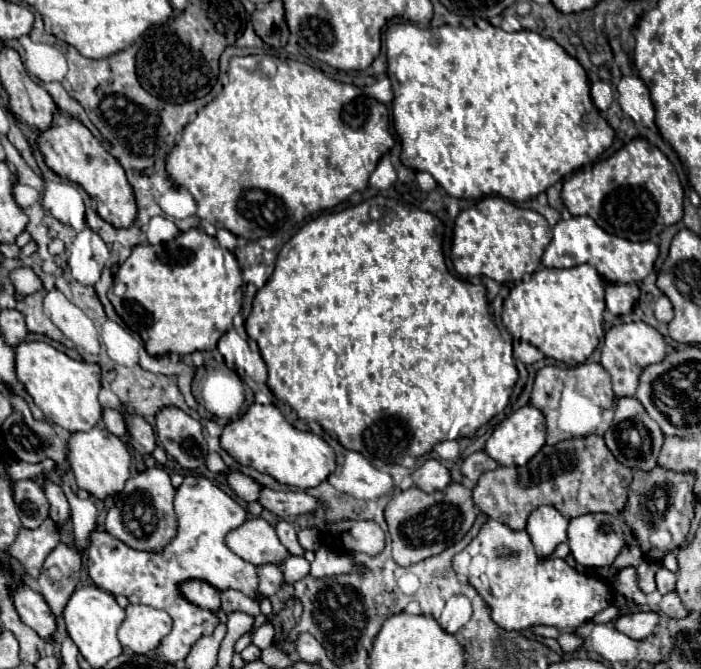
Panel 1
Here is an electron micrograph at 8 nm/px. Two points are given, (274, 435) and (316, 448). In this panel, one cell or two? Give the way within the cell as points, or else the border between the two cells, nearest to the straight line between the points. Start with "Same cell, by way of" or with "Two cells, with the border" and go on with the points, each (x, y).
Same cell, by way of (276, 435)

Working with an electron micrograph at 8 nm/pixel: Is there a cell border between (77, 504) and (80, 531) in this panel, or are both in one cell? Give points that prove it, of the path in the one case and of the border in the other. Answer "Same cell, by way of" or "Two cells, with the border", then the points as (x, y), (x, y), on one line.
Same cell, by way of (84, 518)

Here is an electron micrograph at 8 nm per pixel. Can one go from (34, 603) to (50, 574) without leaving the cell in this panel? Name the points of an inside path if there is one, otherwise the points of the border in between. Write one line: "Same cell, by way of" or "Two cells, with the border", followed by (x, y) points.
Two cells, with the border (36, 588), (38, 592), (45, 598), (45, 601), (47, 602), (47, 605), (49, 605), (51, 613), (56, 617), (57, 620)

